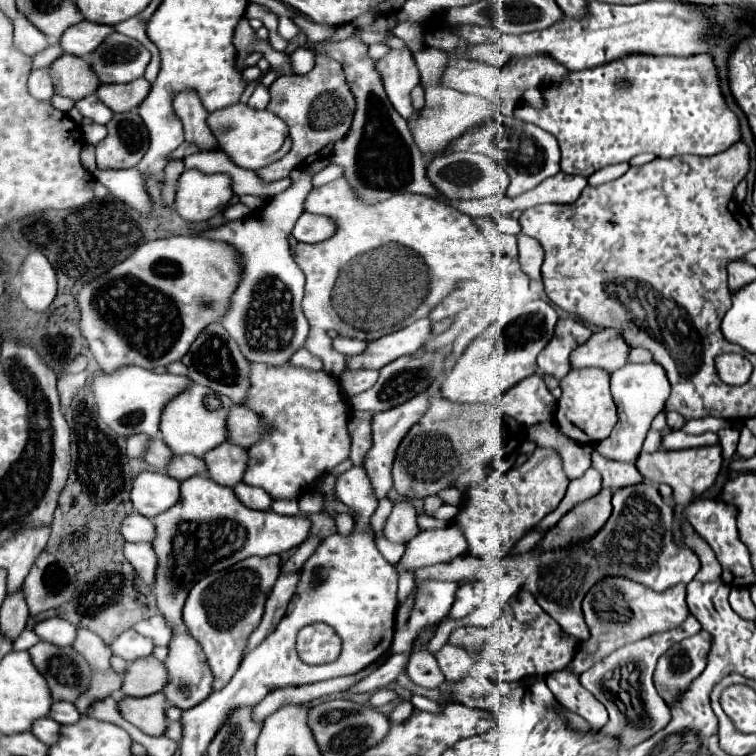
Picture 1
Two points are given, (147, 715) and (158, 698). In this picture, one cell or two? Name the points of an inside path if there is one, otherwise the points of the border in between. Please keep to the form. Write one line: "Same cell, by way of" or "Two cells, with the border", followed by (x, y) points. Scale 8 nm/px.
Same cell, by way of (153, 707)

